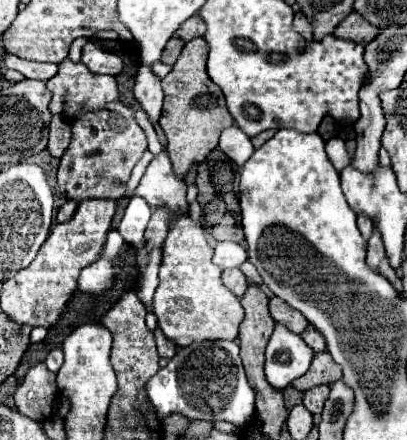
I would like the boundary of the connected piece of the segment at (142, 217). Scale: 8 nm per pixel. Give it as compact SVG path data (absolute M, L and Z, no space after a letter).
M134 195L130 199L126 211L124 211L124 217L122 217L120 225L118 225L118 233L124 237L126 243L130 243L134 247L142 245L144 229L146 229L148 221L150 221L150 215L152 215L150 205L142 197Z

